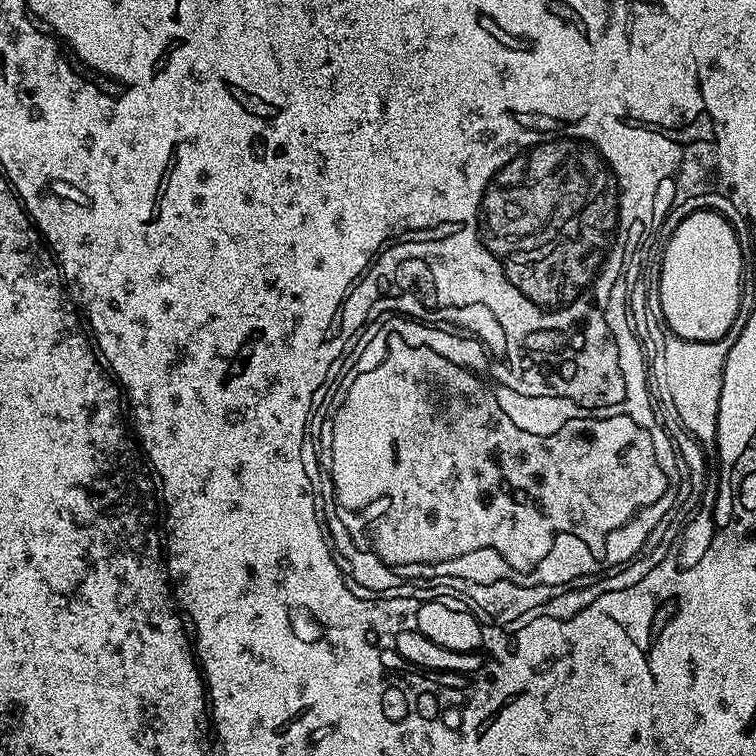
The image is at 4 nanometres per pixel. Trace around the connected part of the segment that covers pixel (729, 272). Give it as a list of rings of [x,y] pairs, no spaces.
[[[692,216],[676,232],[676,240],[668,248],[668,264],[664,264],[664,312],[668,312],[672,328],[684,336],[696,336],[696,340],[720,336],[736,312],[736,276],[740,276],[740,256],[736,256],[736,240],[732,240],[728,224],[716,216]]]

